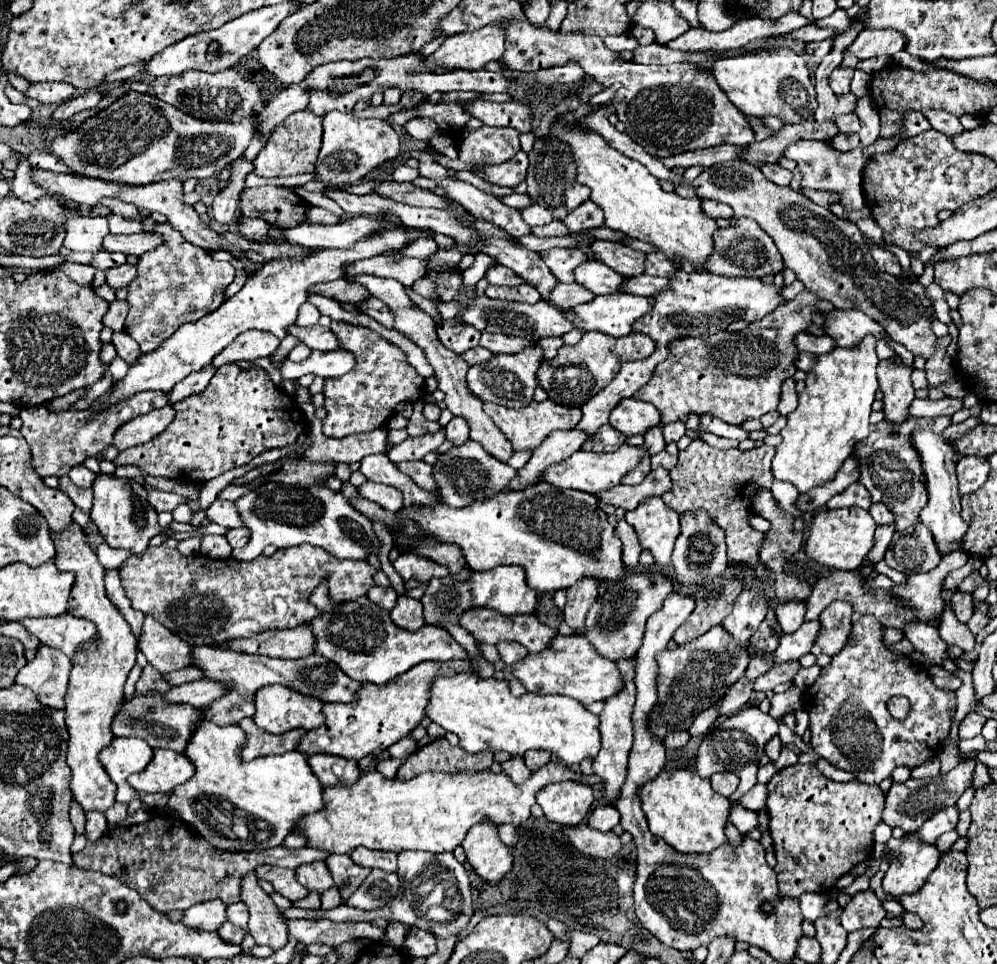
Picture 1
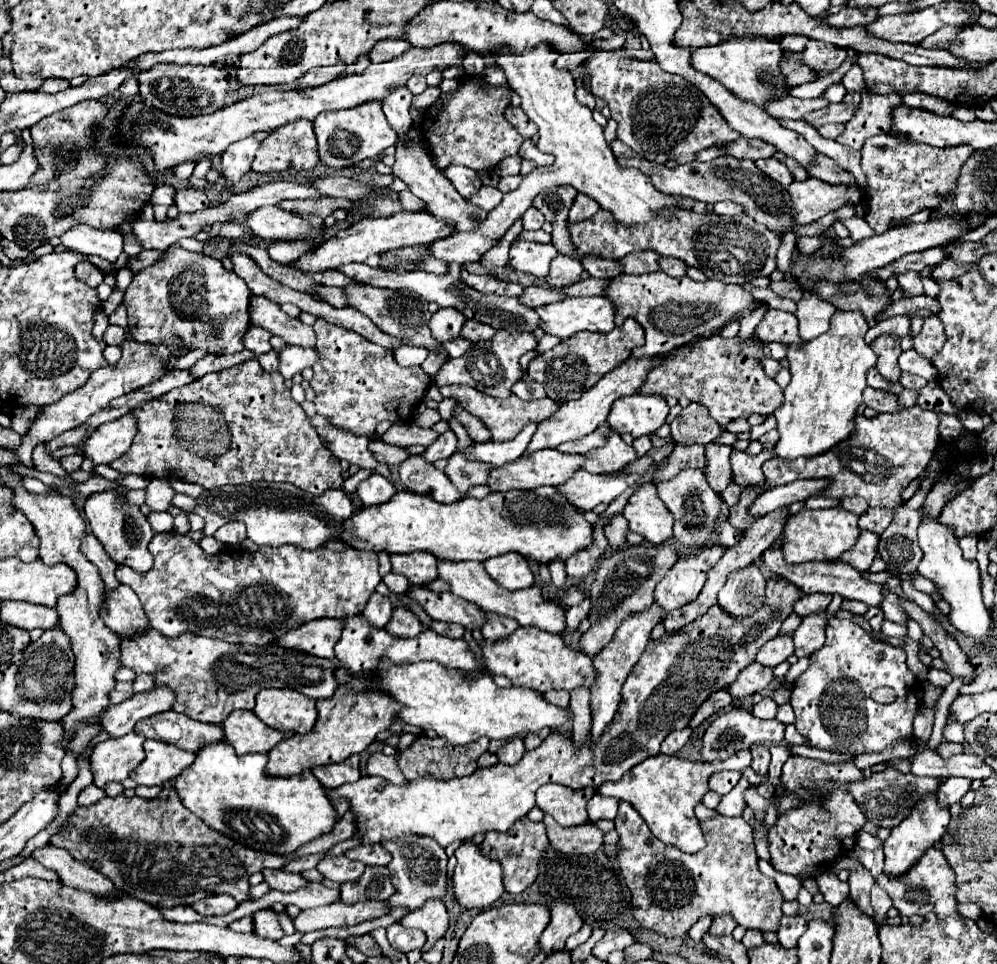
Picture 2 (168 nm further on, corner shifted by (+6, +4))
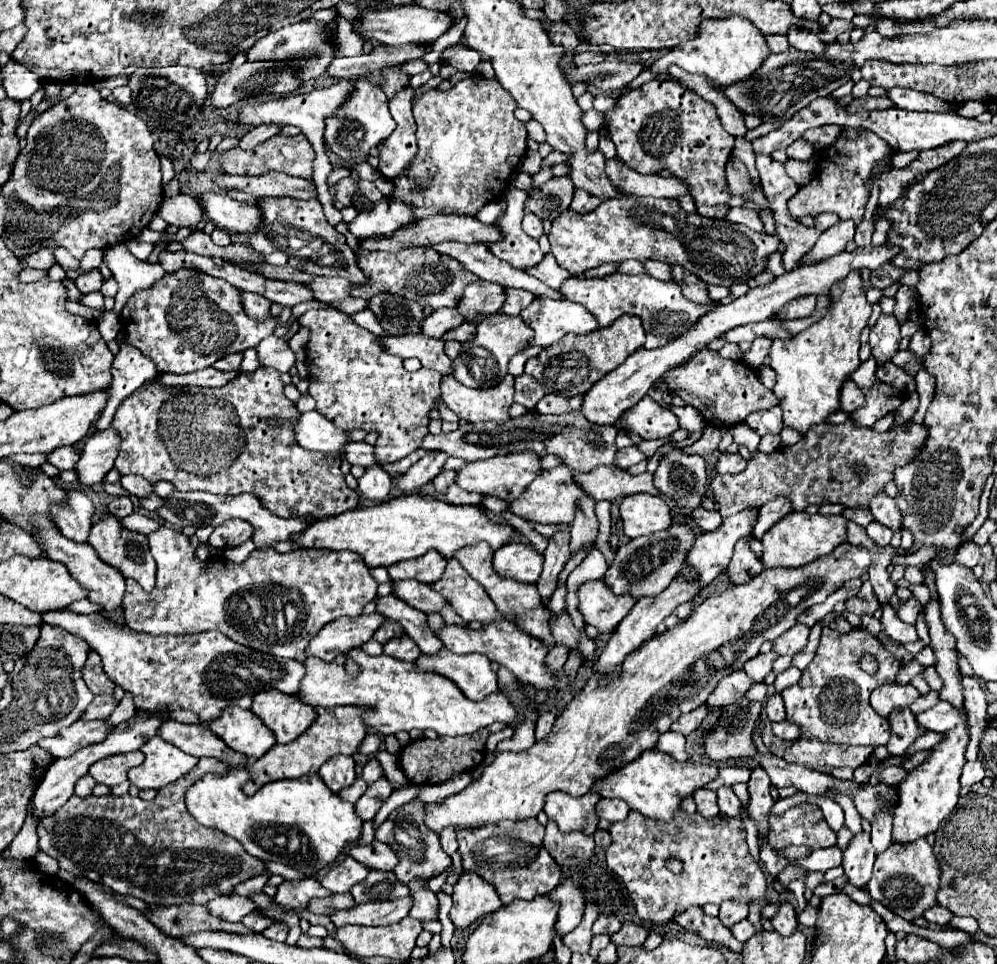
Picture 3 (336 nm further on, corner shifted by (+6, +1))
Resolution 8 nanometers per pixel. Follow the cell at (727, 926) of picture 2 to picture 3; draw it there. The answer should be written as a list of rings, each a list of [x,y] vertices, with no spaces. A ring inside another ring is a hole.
[[[729,899],[727,903],[721,903],[719,919],[725,927],[731,927],[731,925],[747,919],[747,905],[745,903],[735,903],[733,899]]]

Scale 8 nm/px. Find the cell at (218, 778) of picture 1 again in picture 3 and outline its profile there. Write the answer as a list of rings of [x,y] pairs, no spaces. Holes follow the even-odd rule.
[[[237,767],[229,769],[227,775],[205,775],[197,783],[193,783],[187,791],[187,809],[189,813],[205,827],[223,831],[243,845],[243,849],[263,861],[277,861],[289,865],[307,877],[315,877],[321,869],[333,865],[337,857],[343,853],[345,845],[357,843],[361,837],[361,817],[355,813],[355,807],[343,801],[337,793],[333,793],[317,773],[303,775],[299,779],[279,779],[275,783],[267,783],[255,795],[243,795],[241,787],[247,781],[247,769]]]

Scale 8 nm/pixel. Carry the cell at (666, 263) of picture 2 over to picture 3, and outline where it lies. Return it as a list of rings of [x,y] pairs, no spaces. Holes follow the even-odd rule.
[[[673,265],[673,281],[681,285],[683,295],[687,295],[689,299],[693,299],[695,303],[709,303],[709,293],[707,293],[707,283],[703,283],[699,277],[691,275],[691,271]]]

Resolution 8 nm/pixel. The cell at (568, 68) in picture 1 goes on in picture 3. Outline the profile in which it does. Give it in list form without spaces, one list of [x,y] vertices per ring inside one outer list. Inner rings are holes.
[[[581,51],[577,55],[573,55],[573,61],[571,65],[589,65],[589,63],[601,63],[605,61],[607,55],[603,53],[593,53],[593,51]]]

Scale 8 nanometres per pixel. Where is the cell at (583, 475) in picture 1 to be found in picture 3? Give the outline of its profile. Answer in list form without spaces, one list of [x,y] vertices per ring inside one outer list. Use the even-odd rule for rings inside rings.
[[[523,451],[523,453],[511,453],[511,455],[495,455],[491,459],[483,459],[483,461],[473,461],[473,463],[465,463],[461,469],[457,469],[457,477],[455,477],[455,485],[467,489],[467,491],[475,491],[481,495],[495,495],[503,501],[513,501],[517,499],[525,487],[541,473],[539,469],[539,461],[541,457],[531,453],[531,451]]]

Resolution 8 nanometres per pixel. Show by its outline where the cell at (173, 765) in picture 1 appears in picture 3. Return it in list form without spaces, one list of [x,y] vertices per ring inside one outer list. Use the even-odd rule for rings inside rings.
[[[161,737],[147,741],[141,751],[145,761],[129,771],[129,781],[139,789],[161,789],[189,773],[199,761]]]

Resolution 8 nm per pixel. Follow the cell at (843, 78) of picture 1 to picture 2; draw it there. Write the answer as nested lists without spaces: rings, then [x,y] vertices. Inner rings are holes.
[[[809,40],[803,56],[805,56],[803,58],[805,64],[813,68],[815,76],[823,78],[829,72],[837,70],[845,62],[847,50],[839,48],[835,44],[823,44],[823,42],[817,42],[817,40]]]

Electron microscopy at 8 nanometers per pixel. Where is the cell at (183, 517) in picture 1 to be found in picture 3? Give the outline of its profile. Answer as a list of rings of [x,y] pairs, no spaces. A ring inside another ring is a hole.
[[[121,475],[121,485],[123,485],[129,493],[133,493],[133,495],[137,495],[137,497],[147,497],[149,493],[153,493],[153,491],[151,491],[151,483],[149,483],[147,479],[143,479],[143,477]]]

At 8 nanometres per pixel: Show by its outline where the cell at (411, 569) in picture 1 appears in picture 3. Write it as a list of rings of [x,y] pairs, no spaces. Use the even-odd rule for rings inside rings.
[[[427,551],[427,555],[421,555],[419,559],[409,559],[409,561],[401,561],[391,565],[389,577],[393,581],[399,579],[417,579],[421,583],[435,583],[437,579],[441,579],[443,571],[445,571],[447,559],[443,559],[443,555],[439,555],[439,551]]]

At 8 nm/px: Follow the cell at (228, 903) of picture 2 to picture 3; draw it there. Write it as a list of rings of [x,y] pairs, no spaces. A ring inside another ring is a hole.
[[[221,895],[207,903],[209,913],[215,917],[221,917],[231,923],[239,923],[245,915],[257,909],[255,901],[251,897],[239,897],[239,895]]]

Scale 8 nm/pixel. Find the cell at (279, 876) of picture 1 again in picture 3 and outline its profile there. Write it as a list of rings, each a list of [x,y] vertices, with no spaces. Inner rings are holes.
[[[313,877],[299,881],[283,881],[275,895],[275,903],[283,911],[305,911],[309,899],[313,897],[329,897],[331,891],[321,887],[321,883]]]

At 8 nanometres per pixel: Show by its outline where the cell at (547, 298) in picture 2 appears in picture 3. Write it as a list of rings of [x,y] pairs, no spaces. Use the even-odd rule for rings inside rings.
[[[507,289],[507,301],[503,303],[503,313],[507,313],[507,315],[519,315],[519,311],[523,307],[527,307],[533,299],[535,299],[535,295],[531,295],[529,291]]]

